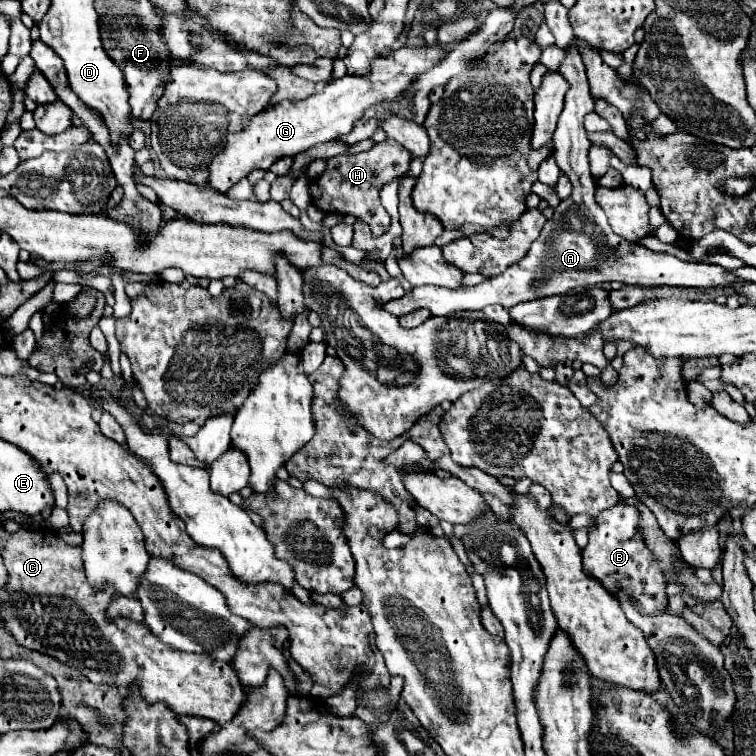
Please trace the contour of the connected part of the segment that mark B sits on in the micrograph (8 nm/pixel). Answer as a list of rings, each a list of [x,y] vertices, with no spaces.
[[[621,503],[611,509],[605,509],[605,513],[599,513],[595,525],[589,527],[589,543],[583,549],[583,565],[585,573],[597,577],[609,593],[625,591],[637,601],[637,607],[643,613],[655,613],[663,611],[667,605],[667,583],[661,573],[667,565],[659,561],[647,547],[643,531],[639,527],[639,519],[641,513],[633,505]]]

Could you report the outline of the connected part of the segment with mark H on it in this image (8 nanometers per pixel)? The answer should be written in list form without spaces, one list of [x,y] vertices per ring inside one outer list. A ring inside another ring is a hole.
[[[393,139],[383,143],[375,143],[369,151],[357,155],[339,155],[327,159],[325,171],[309,179],[309,195],[311,203],[321,209],[323,213],[339,213],[339,215],[353,215],[355,219],[367,223],[371,227],[373,237],[381,237],[391,223],[389,213],[381,205],[379,191],[383,185],[393,181],[395,177],[403,175],[409,169],[411,153]]]

